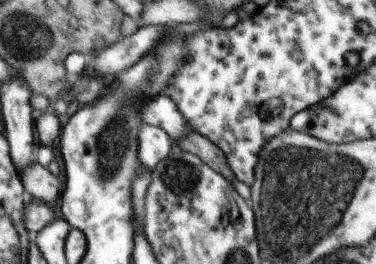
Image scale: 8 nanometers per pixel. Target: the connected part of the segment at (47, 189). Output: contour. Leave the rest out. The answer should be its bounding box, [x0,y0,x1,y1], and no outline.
[18,161,59,205]

